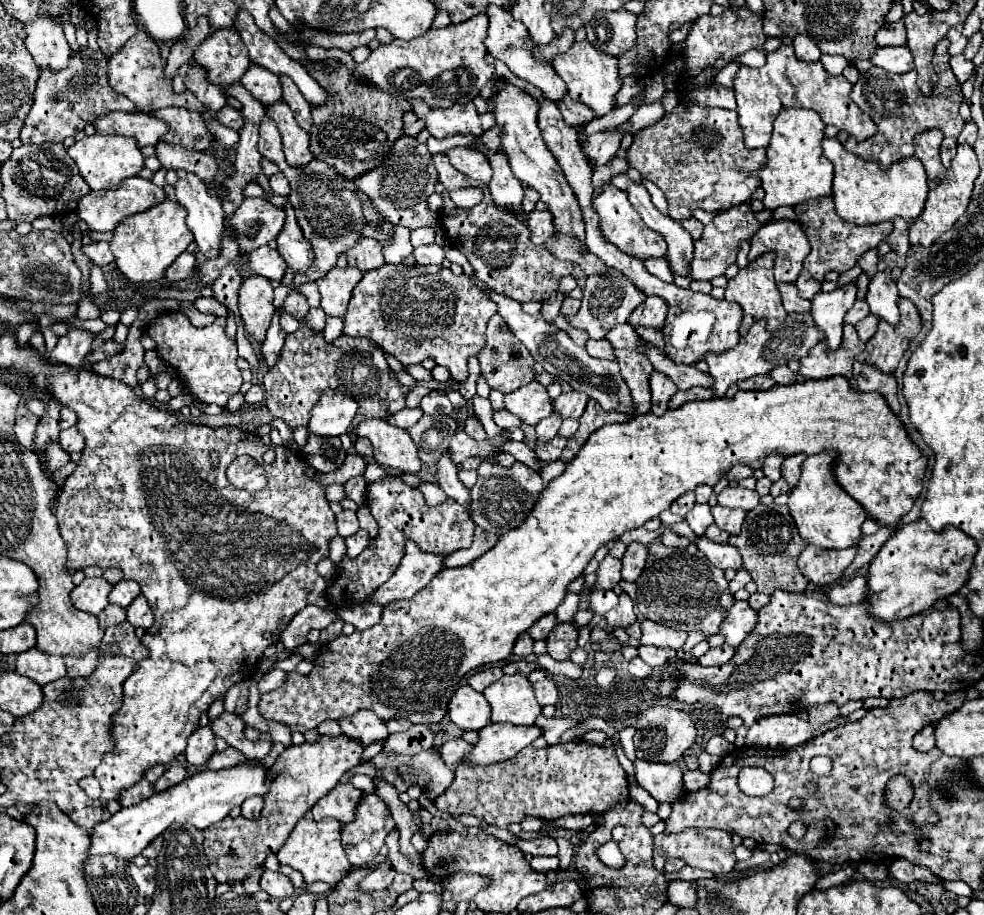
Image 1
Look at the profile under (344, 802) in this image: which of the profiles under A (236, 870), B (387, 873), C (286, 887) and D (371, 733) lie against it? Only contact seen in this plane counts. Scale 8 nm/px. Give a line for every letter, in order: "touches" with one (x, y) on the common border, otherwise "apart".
A: touches (322, 796)
B: apart
C: apart
D: apart

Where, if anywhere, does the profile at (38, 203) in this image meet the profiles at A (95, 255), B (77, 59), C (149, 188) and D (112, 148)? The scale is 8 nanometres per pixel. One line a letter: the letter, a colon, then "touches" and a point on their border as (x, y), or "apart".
A: apart
B: touches (44, 142)
C: touches (80, 199)
D: touches (78, 170)

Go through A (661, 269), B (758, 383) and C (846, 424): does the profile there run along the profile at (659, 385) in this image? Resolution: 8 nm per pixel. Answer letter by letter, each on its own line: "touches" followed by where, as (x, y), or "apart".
A: apart
B: apart
C: touches (657, 414)

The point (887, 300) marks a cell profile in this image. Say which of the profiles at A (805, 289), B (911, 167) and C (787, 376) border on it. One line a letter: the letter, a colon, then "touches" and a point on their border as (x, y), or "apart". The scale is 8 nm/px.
A: apart
B: apart
C: apart

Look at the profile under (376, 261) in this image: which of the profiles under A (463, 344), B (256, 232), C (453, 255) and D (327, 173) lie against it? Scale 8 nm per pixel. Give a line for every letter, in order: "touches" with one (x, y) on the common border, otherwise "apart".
A: touches (374, 268)
B: apart
C: apart
D: touches (353, 246)

